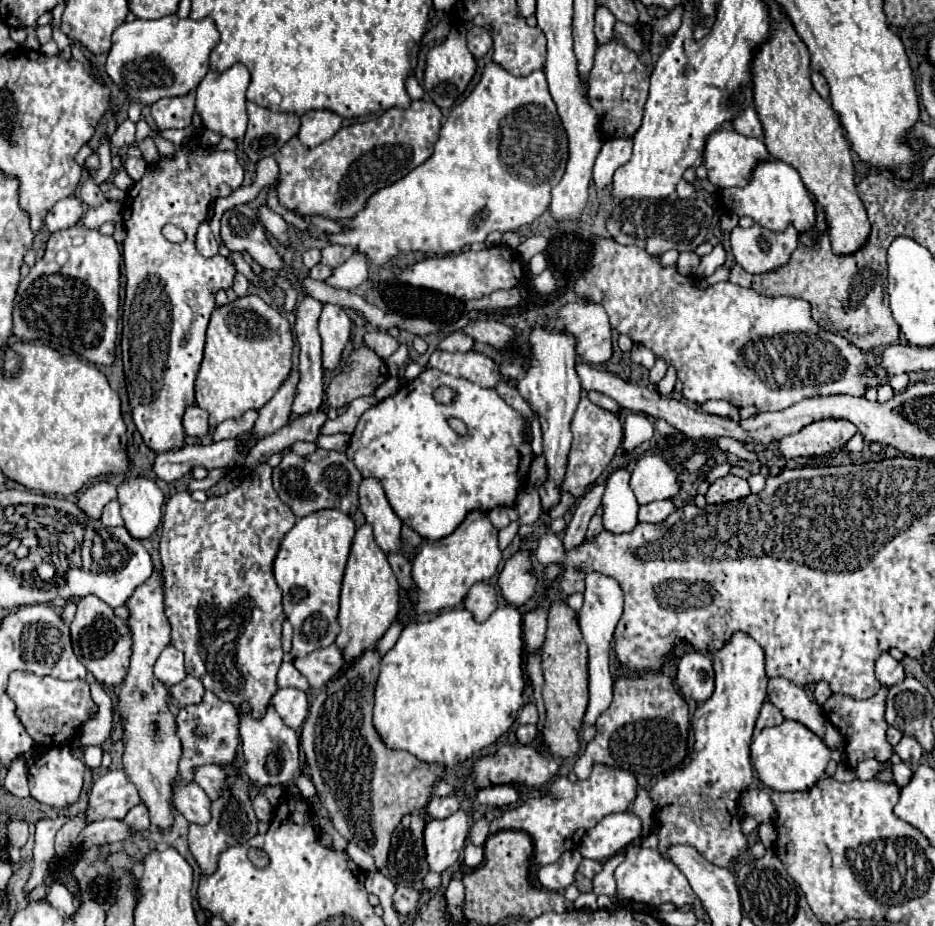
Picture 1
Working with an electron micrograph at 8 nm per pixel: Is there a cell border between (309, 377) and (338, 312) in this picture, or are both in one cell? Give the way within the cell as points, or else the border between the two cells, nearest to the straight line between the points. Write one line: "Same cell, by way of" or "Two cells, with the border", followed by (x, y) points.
Two cells, with the border (323, 304), (323, 309), (318, 323), (318, 331), (321, 337), (323, 370)

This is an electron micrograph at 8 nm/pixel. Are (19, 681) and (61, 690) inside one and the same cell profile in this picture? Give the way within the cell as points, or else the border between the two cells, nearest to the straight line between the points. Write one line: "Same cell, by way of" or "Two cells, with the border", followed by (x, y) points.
Same cell, by way of (54, 698)

